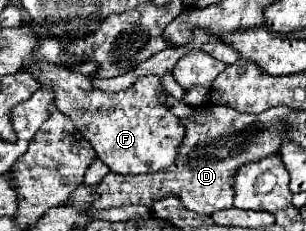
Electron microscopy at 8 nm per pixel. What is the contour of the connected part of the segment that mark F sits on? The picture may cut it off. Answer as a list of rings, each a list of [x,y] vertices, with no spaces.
[[[39,61],[29,69],[39,81],[41,85],[51,85],[51,89],[55,91],[55,105],[61,113],[65,113],[77,127],[77,131],[93,145],[97,157],[113,171],[113,173],[123,173],[123,175],[139,175],[139,173],[157,173],[163,171],[171,165],[177,163],[177,155],[179,155],[179,147],[185,139],[185,125],[181,123],[181,119],[171,111],[171,107],[167,107],[161,99],[169,97],[163,89],[163,83],[159,77],[149,75],[149,77],[139,77],[129,89],[119,91],[119,93],[105,93],[97,87],[93,87],[91,79],[71,71],[69,67],[61,67],[55,63],[47,63],[47,61]]]

